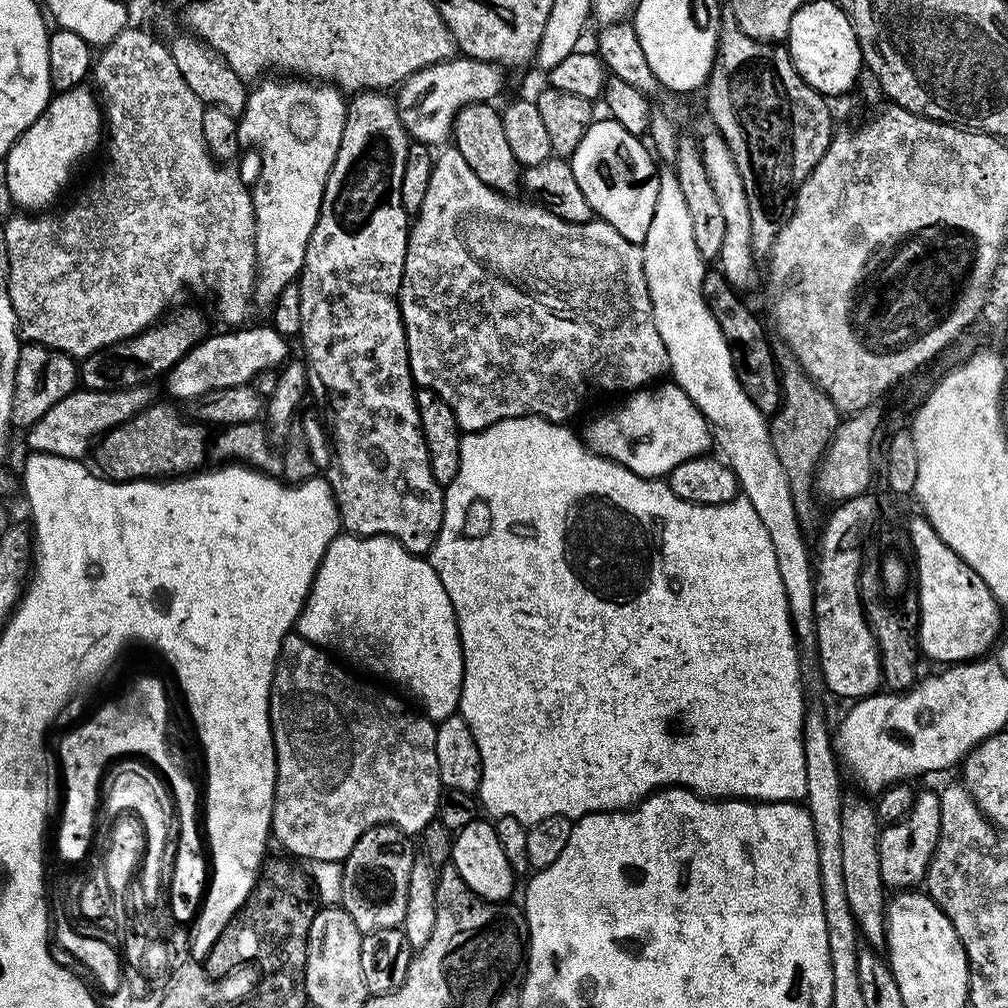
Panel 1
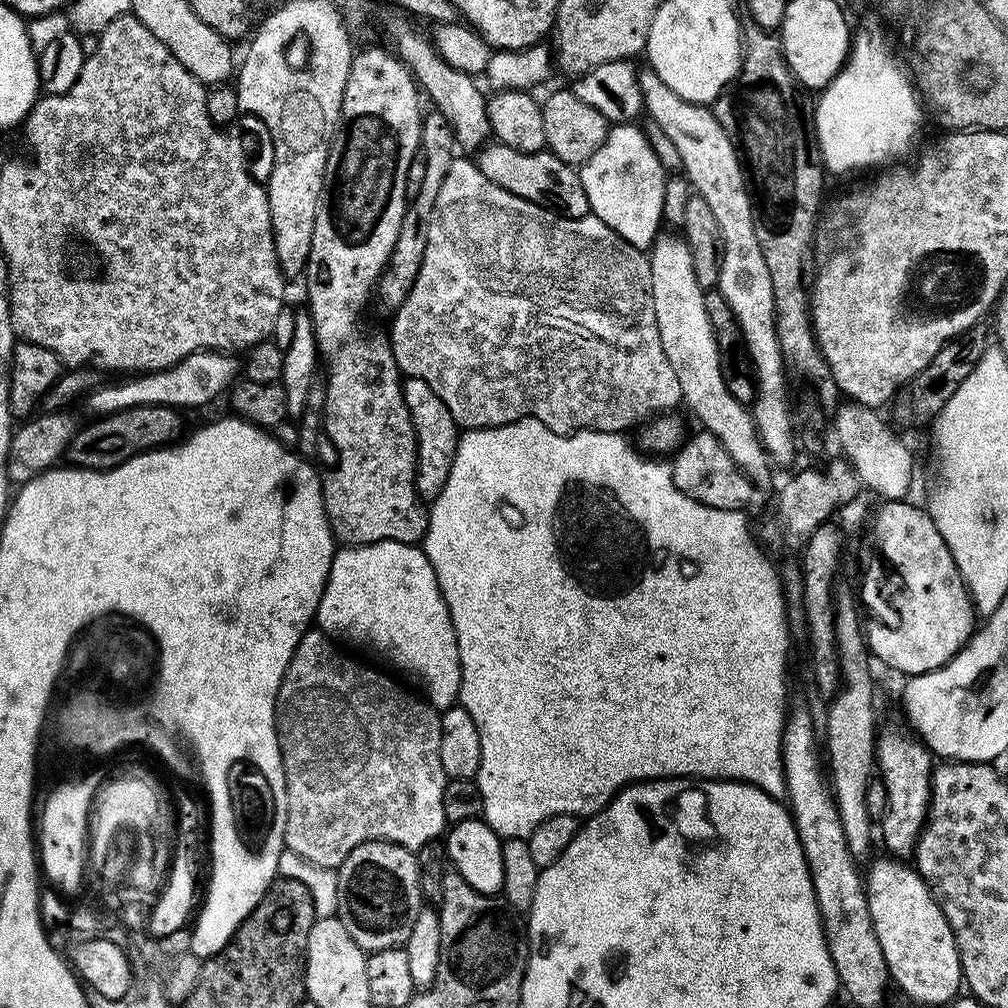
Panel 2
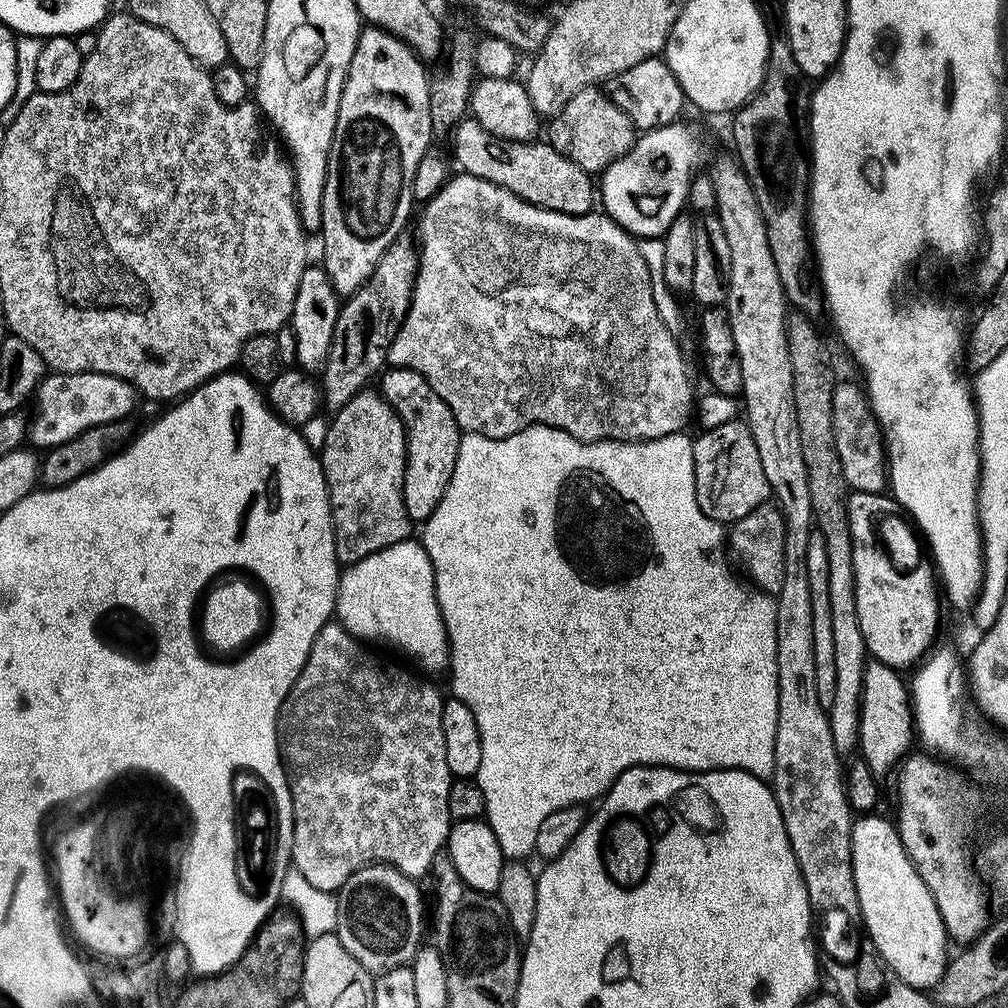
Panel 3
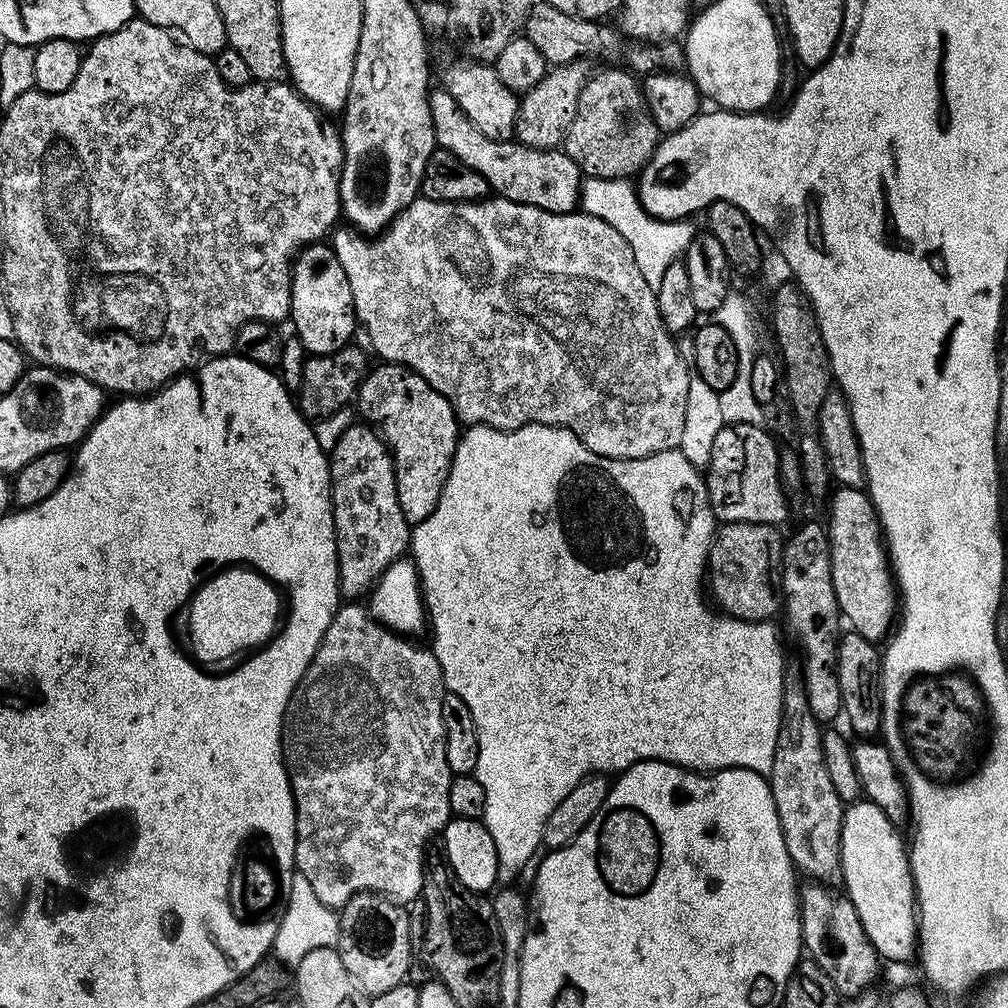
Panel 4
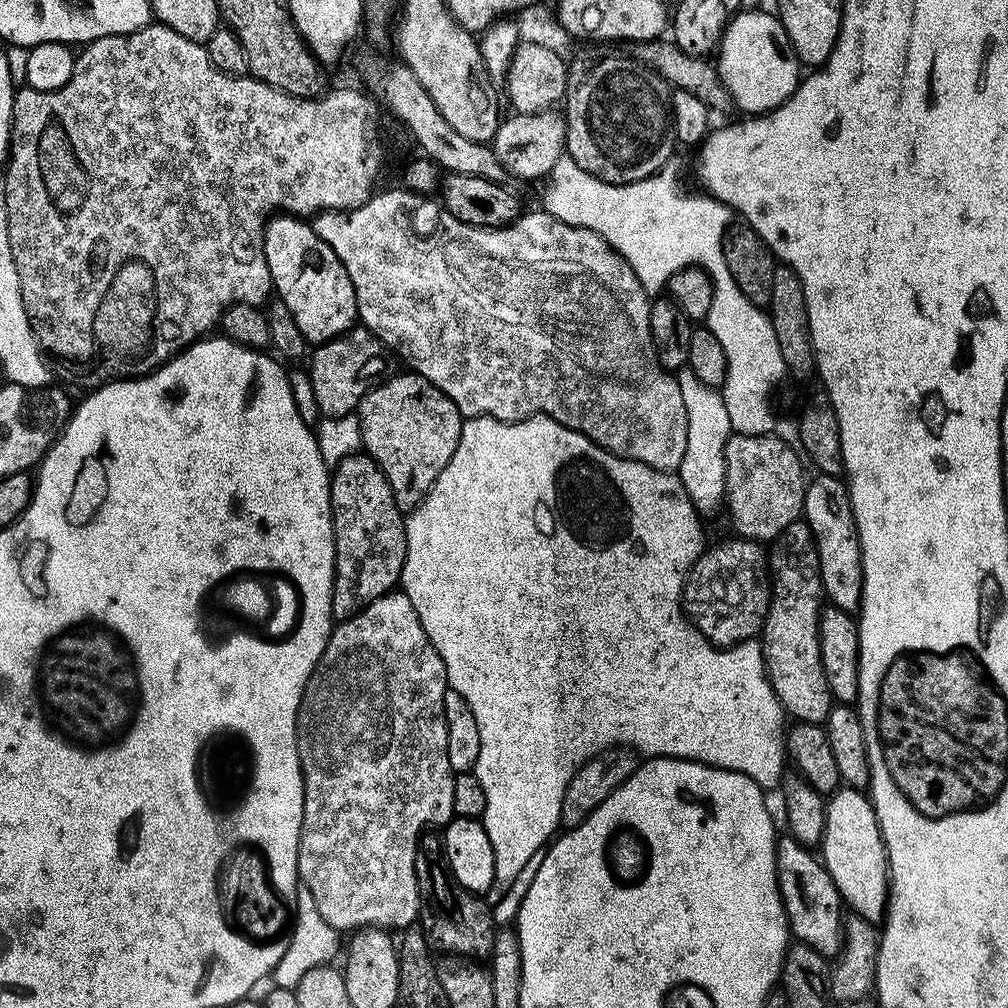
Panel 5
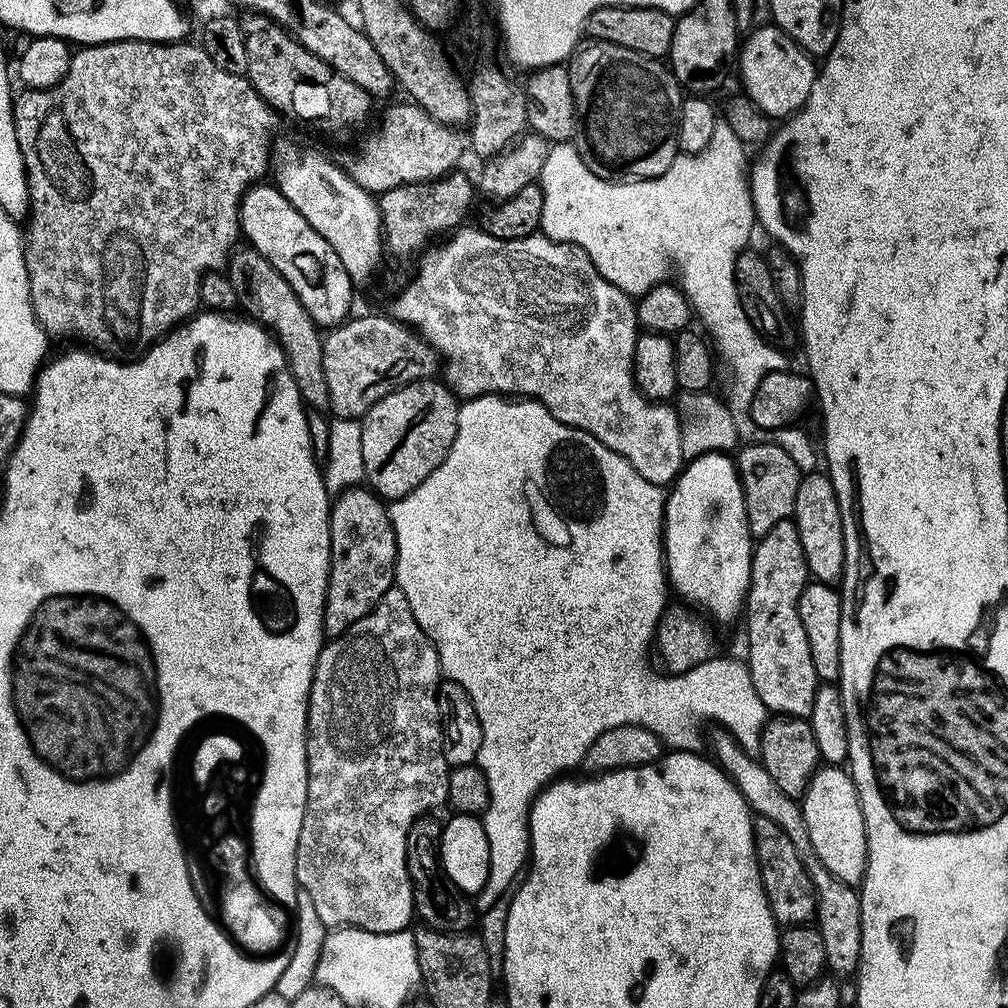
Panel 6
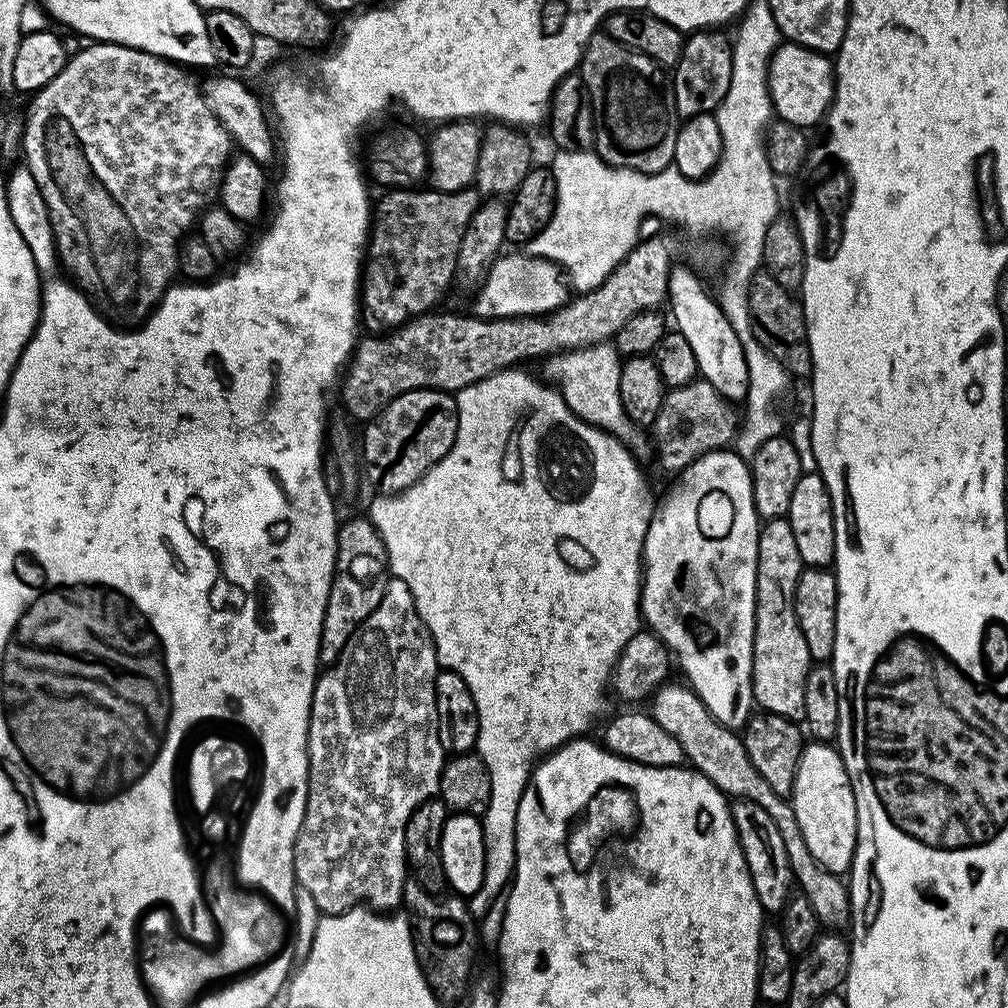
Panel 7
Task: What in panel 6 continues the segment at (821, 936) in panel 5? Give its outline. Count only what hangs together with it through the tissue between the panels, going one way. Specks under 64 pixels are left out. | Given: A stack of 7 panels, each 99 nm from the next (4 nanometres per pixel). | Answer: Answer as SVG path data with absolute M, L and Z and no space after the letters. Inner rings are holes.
M757 815L754 823L756 825L756 857L760 860L760 877L777 925L807 925L816 915L816 887L810 882L810 874L806 874L806 866L798 850L794 850L794 842L790 842L786 830L770 822L770 818Z

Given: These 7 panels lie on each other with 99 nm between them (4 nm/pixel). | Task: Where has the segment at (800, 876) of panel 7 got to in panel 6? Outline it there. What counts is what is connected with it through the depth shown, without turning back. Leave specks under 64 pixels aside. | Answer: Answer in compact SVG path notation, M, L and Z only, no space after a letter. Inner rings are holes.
M721 728L713 732L715 733L710 744L715 763L719 764L720 768L735 782L753 813L770 818L770 822L786 830L790 842L794 842L794 850L798 850L806 866L806 874L810 874L810 882L816 887L814 920L822 934L822 946L826 946L827 971L837 972L837 974L832 973L837 977L850 975L859 964L861 967L862 953L866 948L866 908L862 903L861 893L853 885L842 882L834 874L830 874L830 870L826 870L826 866L822 866L822 862L814 855L814 845L810 843L810 830L806 830L806 818L799 801L783 794L763 763L745 751L732 735Z

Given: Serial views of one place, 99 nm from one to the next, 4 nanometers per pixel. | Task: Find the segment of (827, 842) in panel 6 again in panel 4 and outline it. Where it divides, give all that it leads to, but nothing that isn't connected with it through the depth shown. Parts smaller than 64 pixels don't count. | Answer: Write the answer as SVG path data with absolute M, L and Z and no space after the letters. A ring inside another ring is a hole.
M861 798L855 804L845 807L842 822L842 881L843 891L851 900L854 910L858 910L858 918L862 922L862 930L870 938L876 955L888 960L908 960L918 952L918 909L916 906L916 886L912 882L912 866L910 852L900 841L896 833L897 825L884 811L867 798Z

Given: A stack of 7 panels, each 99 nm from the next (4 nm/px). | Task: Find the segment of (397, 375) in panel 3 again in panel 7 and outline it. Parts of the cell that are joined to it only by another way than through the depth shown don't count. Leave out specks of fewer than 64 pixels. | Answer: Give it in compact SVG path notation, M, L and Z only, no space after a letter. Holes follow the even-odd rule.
M419 388L394 398L372 420L363 425L362 468L368 471L368 480L382 496L396 496L405 492L414 482L422 479L454 446L458 434L458 406L450 392L436 392L432 388Z

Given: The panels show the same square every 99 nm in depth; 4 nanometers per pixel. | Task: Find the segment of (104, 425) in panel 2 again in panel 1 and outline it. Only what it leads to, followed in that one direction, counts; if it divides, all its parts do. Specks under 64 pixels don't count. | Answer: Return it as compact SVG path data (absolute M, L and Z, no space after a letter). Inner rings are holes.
M153 402L125 424L101 436L94 445L95 467L107 479L117 482L175 478L201 471L209 463L208 451L214 448L213 437L210 434L208 437L209 429L203 423L188 421L175 408L177 405L172 404Z

